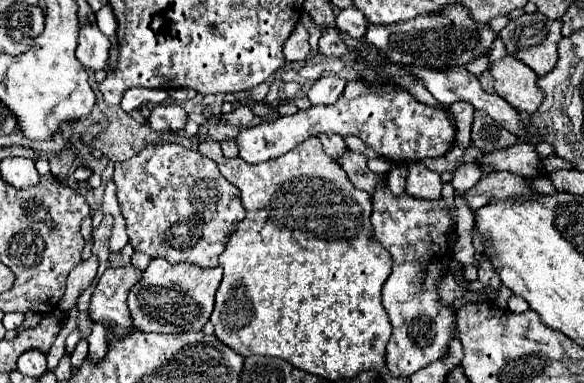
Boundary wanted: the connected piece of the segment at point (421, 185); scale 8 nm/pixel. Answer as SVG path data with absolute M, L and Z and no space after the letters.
M423 163L409 165L407 173L407 193L417 199L439 199L441 197L441 177L429 171Z

